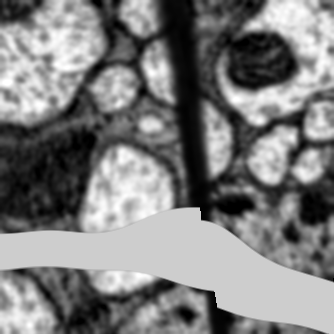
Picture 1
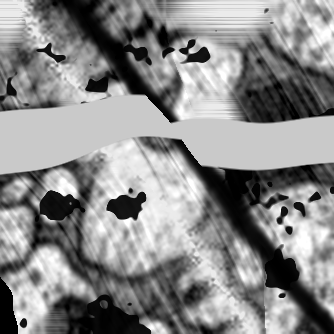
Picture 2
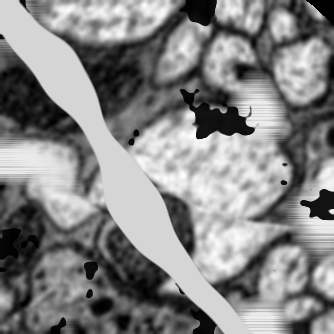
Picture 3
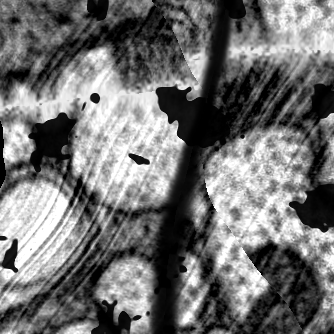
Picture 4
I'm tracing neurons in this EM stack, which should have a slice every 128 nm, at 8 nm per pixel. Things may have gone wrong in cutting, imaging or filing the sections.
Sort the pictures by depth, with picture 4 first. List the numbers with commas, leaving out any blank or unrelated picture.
4, 3, 2, 1

